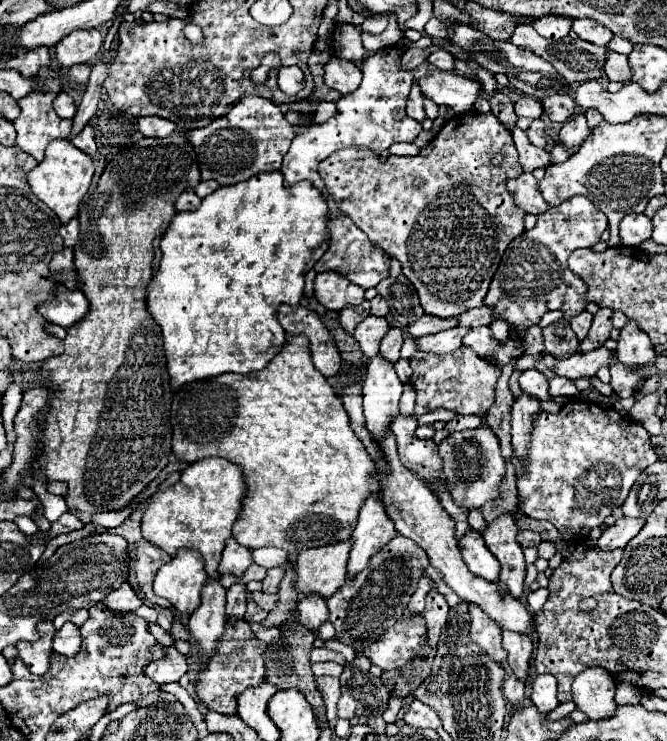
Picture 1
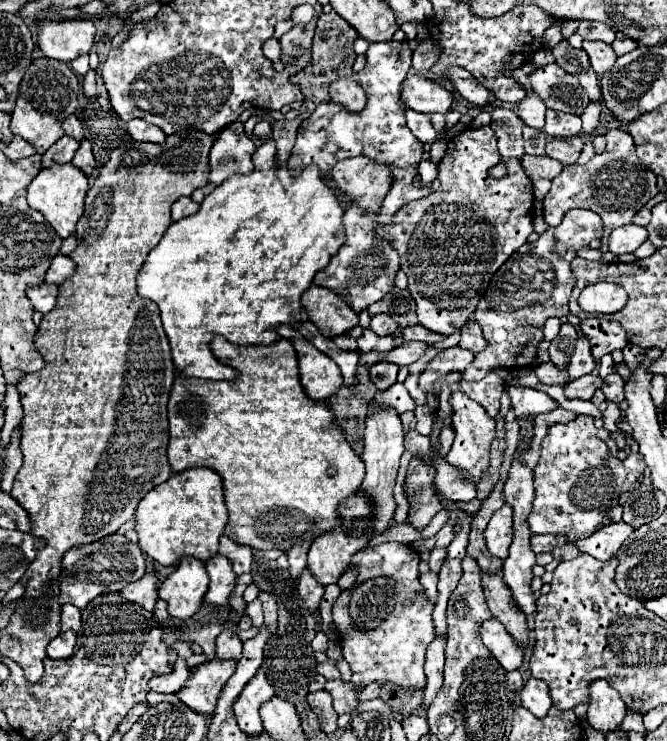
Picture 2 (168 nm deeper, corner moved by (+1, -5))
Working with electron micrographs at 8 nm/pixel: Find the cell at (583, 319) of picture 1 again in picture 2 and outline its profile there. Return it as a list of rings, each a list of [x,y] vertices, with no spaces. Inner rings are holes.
[[[582,334],[576,340],[576,348],[574,348],[574,354],[572,354],[572,360],[568,366],[570,380],[576,380],[584,374],[590,374],[594,368],[596,368],[596,360],[590,354],[590,340],[586,338],[586,334]]]

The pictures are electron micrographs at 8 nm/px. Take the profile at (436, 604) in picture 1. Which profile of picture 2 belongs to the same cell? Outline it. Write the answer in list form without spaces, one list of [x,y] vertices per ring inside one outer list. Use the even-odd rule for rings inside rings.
[[[436,634],[436,638],[430,642],[428,652],[426,652],[426,688],[424,688],[424,704],[430,706],[436,690],[440,688],[442,682],[442,668],[444,668],[444,638]]]

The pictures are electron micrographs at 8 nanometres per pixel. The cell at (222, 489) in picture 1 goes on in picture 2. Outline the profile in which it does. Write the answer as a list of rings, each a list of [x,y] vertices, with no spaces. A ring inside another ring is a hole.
[[[188,468],[176,472],[168,482],[152,488],[140,500],[134,516],[142,552],[162,566],[172,566],[182,556],[194,556],[206,562],[216,556],[218,538],[224,534],[228,522],[222,476],[210,468]]]

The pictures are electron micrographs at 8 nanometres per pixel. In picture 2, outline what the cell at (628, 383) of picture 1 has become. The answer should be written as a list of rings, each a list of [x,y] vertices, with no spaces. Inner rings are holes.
[[[612,372],[608,374],[608,378],[604,380],[602,384],[602,392],[606,396],[606,400],[612,400],[612,402],[622,402],[624,400],[624,380],[618,372]]]

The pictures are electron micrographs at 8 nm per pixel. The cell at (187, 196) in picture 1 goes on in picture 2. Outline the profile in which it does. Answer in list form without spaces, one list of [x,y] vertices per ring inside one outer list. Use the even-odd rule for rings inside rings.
[[[182,196],[172,204],[172,220],[182,220],[194,212],[198,212],[198,204],[190,196]]]

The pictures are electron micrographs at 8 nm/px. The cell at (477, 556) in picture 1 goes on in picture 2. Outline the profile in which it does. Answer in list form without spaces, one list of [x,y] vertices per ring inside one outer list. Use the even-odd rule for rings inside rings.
[[[480,572],[480,576],[482,576],[482,588],[484,588],[484,596],[486,596],[490,612],[500,624],[504,624],[506,632],[512,634],[516,644],[522,650],[526,650],[528,634],[530,634],[526,616],[520,614],[520,608],[516,608],[512,592],[506,586],[504,578],[500,574],[486,574],[486,572]]]

